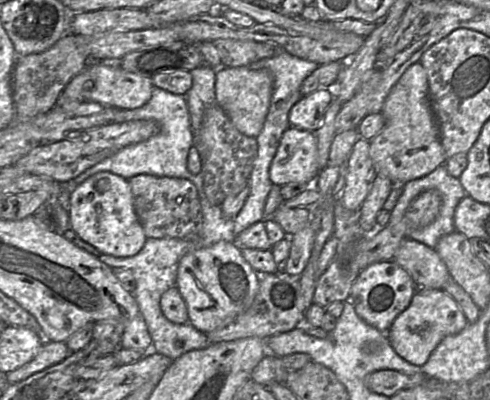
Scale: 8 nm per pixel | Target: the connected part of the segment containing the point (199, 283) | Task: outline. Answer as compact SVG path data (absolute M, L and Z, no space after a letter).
M219 241L180 259L175 286L185 302L189 324L206 334L226 325L251 306L258 292L259 280L257 272L244 260L235 243Z

